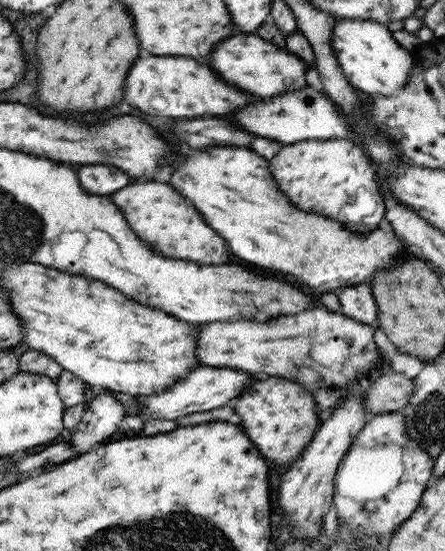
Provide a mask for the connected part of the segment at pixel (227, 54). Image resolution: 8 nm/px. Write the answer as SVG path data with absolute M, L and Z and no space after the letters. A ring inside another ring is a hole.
M242 32L238 34L240 36L232 36L232 40L224 40L224 44L220 44L220 48L216 48L212 56L208 56L212 68L216 68L216 72L220 72L224 80L232 80L232 84L240 84L240 88L244 88L246 92L258 94L262 98L308 86L308 66L302 58L292 54L290 49L278 48L274 43L258 38L258 35Z

